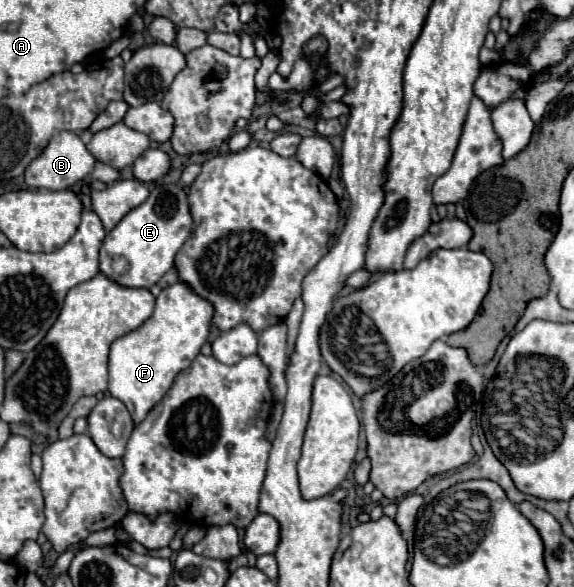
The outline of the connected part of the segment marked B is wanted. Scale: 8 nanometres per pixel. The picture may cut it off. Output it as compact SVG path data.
M60 131L58 135L54 135L54 139L50 139L48 147L42 151L42 155L38 159L34 159L34 163L30 163L30 167L26 167L24 179L28 187L34 189L70 189L74 185L78 185L80 181L84 181L86 177L90 177L92 169L94 169L96 159L92 157L92 153L86 149L84 141L72 133L72 131Z

